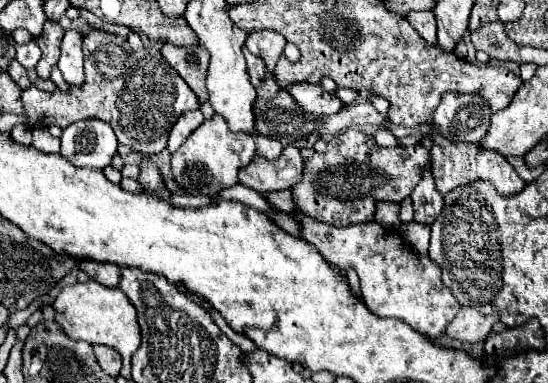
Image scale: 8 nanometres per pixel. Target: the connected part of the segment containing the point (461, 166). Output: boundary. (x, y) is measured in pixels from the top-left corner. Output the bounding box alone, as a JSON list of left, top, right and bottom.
[398,131,526,196]

